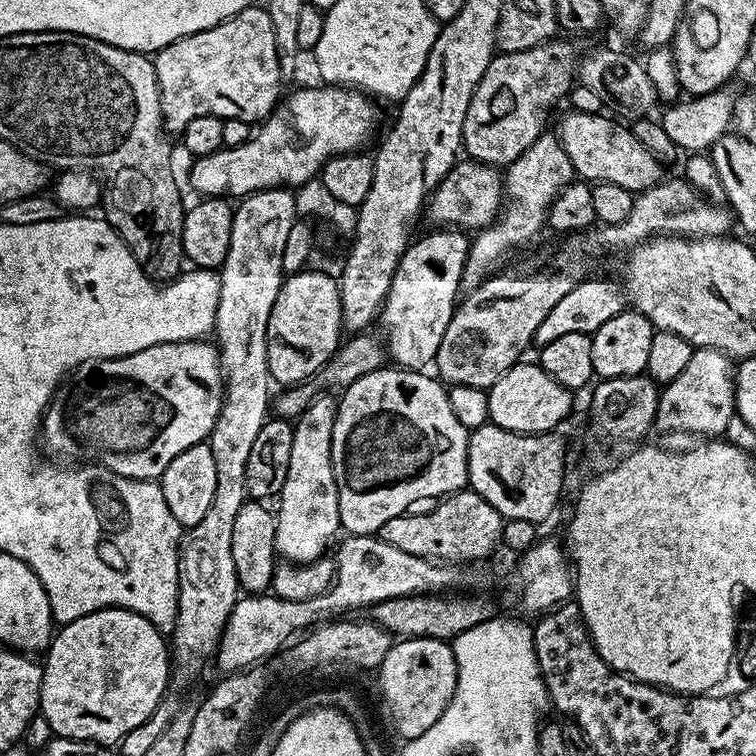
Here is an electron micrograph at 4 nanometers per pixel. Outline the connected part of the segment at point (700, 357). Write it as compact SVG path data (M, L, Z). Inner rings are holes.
M697 348L682 374L663 385L655 427L664 432L697 432L700 438L720 438L734 415L736 373L733 361L713 348Z

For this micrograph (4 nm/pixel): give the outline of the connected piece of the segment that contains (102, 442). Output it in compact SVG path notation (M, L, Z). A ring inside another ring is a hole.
M183 340L173 344L155 344L146 350L138 350L129 356L119 356L109 360L87 360L72 369L64 377L56 393L48 401L47 408L44 409L42 417L42 448L45 453L52 456L61 456L61 461L80 460L101 464L103 468L108 468L114 474L134 478L135 480L155 480L159 481L161 474L182 454L182 450L190 450L190 446L205 443L211 437L214 426L218 422L220 407L224 404L224 370L220 366L220 354L215 343L203 340Z

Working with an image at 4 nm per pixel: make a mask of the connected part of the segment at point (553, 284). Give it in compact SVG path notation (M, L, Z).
M683 178L661 179L660 183L647 188L633 199L630 218L626 218L626 222L605 224L593 227L591 230L565 235L561 239L564 241L561 242L560 249L537 272L524 272L521 276L497 274L488 277L479 287L471 289L467 293L468 297L465 295L457 303L456 311L450 318L450 326L446 326L446 334L442 334L442 342L438 346L438 354L434 361L434 368L440 371L439 379L448 386L461 384L478 386L485 390L492 388L494 382L498 382L498 378L502 378L502 374L506 374L506 370L513 368L523 357L520 355L527 350L528 343L531 345L535 341L538 326L542 326L542 318L546 318L546 314L550 314L550 310L554 310L554 305L565 294L570 294L574 286L578 286L595 273L592 271L599 266L604 252L616 252L619 248L633 250L653 237L728 236L731 228L734 228L734 216L727 207L706 202L706 198L697 194Z

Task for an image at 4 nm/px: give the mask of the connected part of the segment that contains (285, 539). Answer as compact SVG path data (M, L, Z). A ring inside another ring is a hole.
M332 394L315 396L292 424L294 443L290 450L290 470L286 472L286 486L282 486L278 497L280 508L275 509L276 550L288 562L317 560L329 551L332 535L341 531L338 486L332 461L337 403L337 397Z

